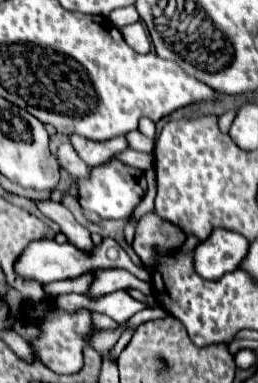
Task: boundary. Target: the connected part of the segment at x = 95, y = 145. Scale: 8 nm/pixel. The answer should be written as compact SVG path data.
M71 135L71 145L75 147L75 151L81 155L81 159L93 167L93 165L103 165L107 163L115 153L125 151L127 145L127 137L119 135L107 141L89 141L85 137L79 135Z

